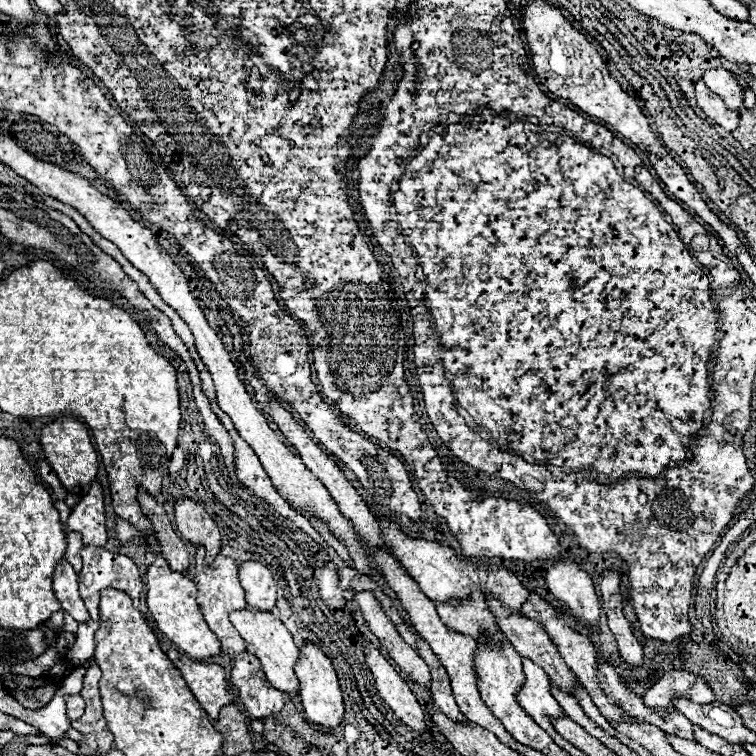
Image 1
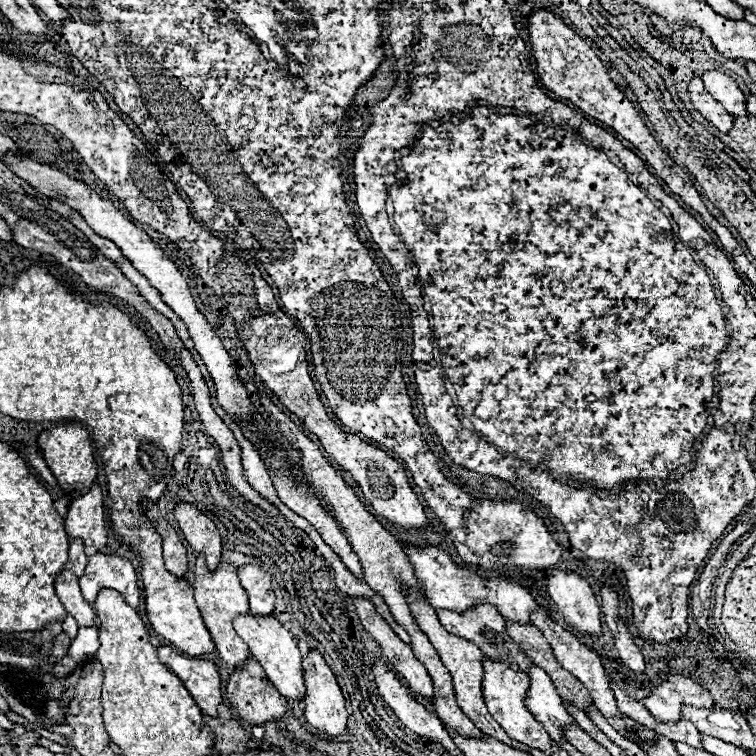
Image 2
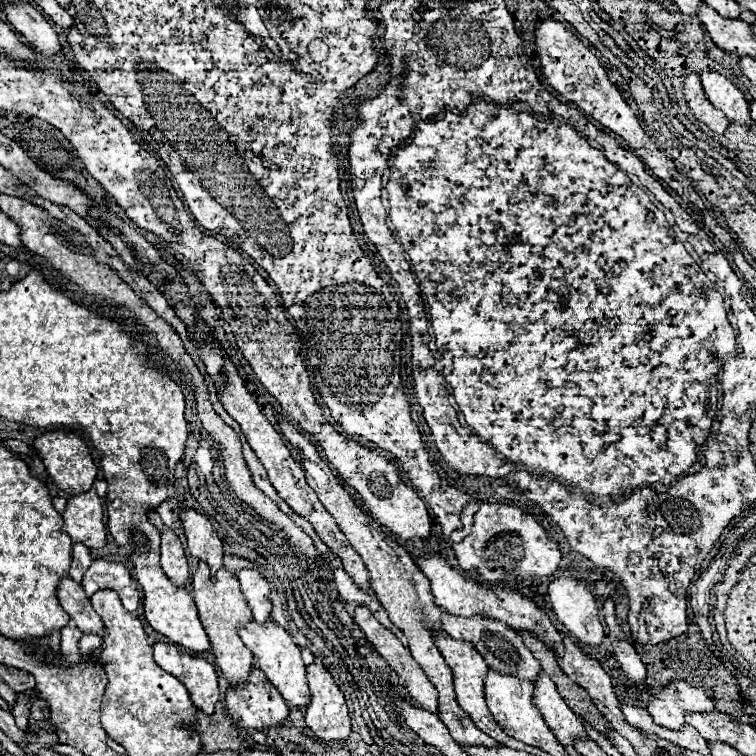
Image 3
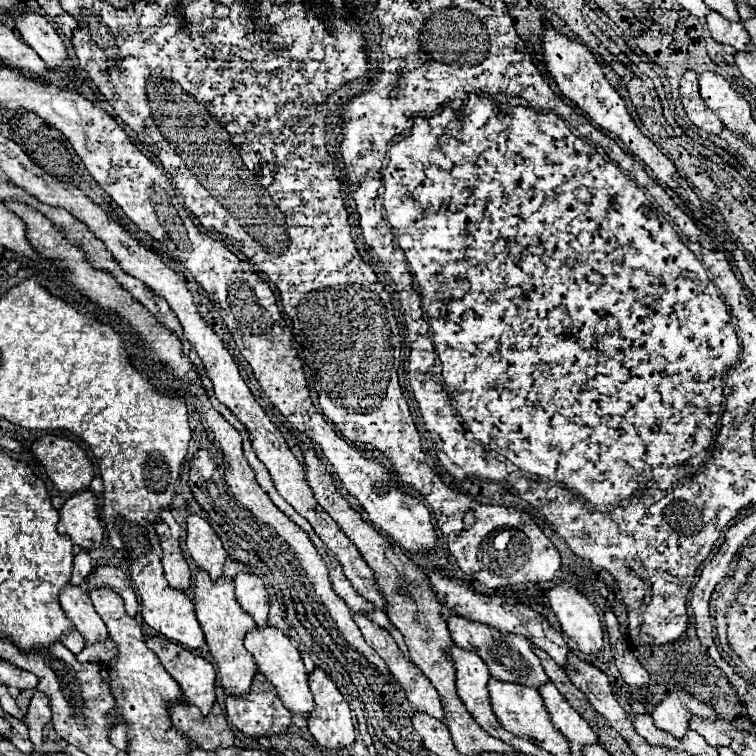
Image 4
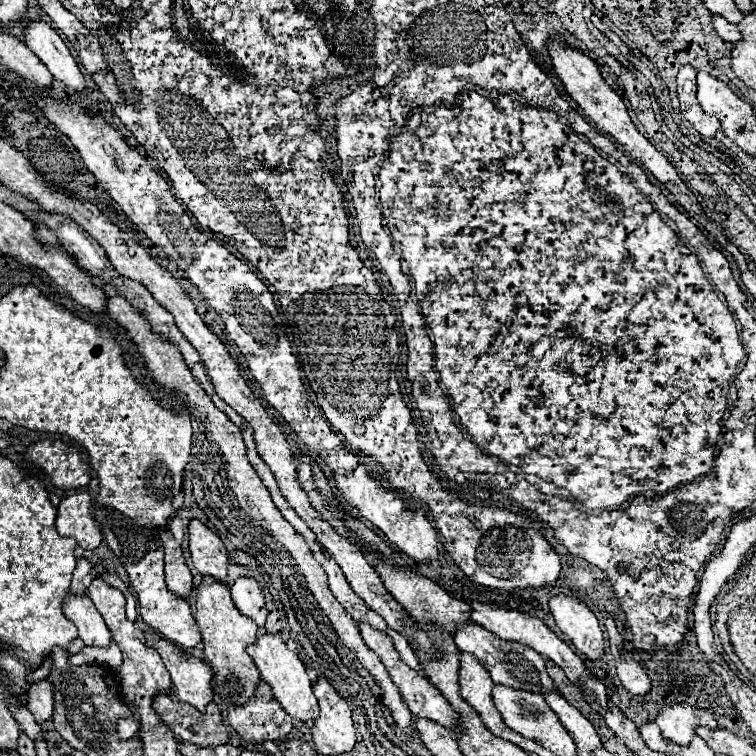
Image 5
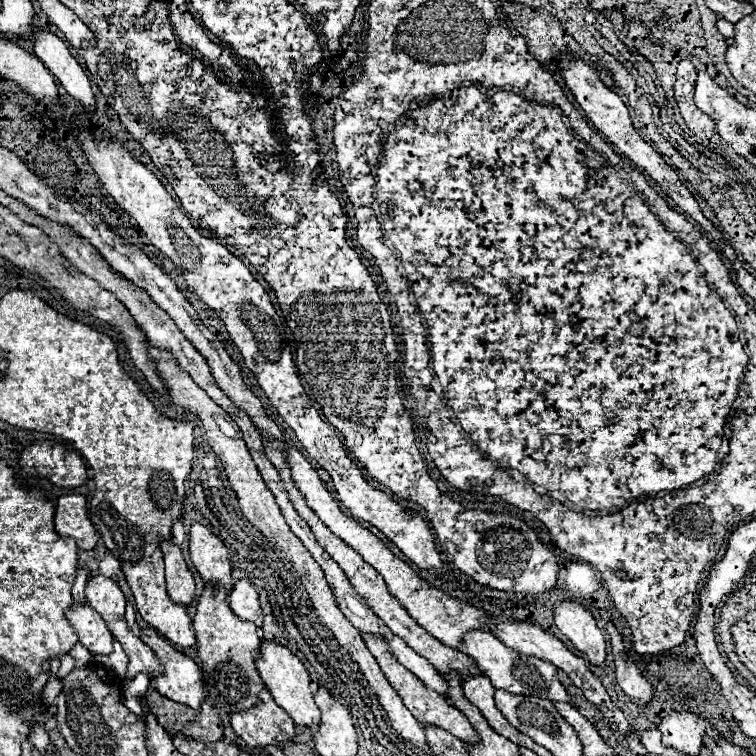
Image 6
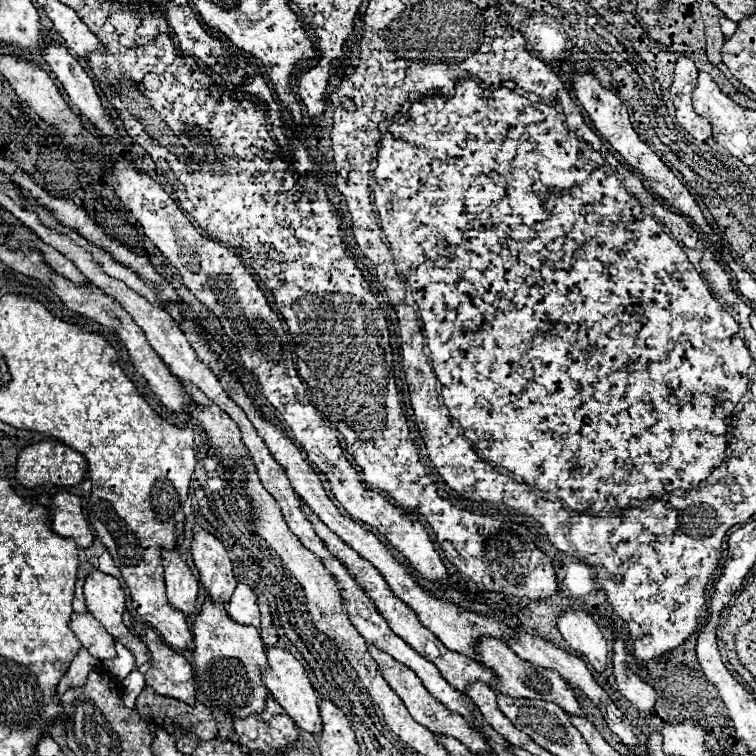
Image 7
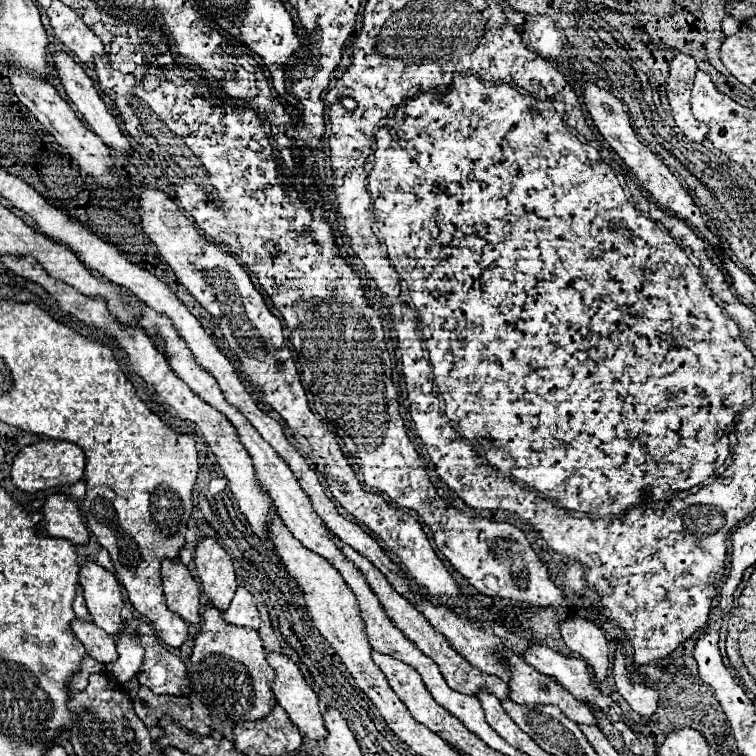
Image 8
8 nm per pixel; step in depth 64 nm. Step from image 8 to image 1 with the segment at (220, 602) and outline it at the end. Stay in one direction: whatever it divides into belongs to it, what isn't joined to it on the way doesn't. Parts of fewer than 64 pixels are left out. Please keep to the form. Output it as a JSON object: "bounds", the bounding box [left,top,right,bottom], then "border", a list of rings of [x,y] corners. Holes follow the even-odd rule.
{"bounds":[174,498,220,560],"border":[[[180,498],[174,504],[174,522],[182,538],[206,548],[206,560],[214,560],[220,552],[220,530],[210,514],[194,500]]]}

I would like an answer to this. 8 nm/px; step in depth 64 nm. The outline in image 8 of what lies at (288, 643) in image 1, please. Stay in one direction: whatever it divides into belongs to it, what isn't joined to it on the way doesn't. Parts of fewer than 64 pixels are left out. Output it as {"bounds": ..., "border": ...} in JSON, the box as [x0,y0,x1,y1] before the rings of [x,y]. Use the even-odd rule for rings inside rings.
{"bounds":[266,652,326,740],"border":[[[268,652],[266,654],[266,660],[268,664],[274,668],[276,676],[274,676],[274,682],[270,684],[278,704],[286,710],[286,714],[290,716],[292,724],[298,726],[300,732],[304,732],[306,736],[314,738],[314,740],[320,740],[326,736],[326,728],[324,728],[324,720],[322,720],[322,714],[320,714],[320,708],[318,708],[318,696],[316,692],[306,684],[300,668],[282,652]]]}

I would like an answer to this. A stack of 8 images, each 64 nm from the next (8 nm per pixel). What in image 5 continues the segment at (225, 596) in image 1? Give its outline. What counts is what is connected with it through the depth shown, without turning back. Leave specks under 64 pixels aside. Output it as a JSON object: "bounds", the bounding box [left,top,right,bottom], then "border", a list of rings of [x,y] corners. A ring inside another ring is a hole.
{"bounds":[194,576,260,706],"border":[[[202,576],[202,582],[198,586],[196,594],[196,614],[194,614],[198,628],[202,632],[202,644],[206,662],[214,668],[214,680],[220,688],[222,702],[226,706],[230,704],[246,704],[252,696],[256,684],[260,682],[260,674],[256,670],[256,664],[246,654],[246,644],[252,644],[256,640],[258,626],[248,616],[242,616],[238,608],[234,608],[230,586],[222,584],[218,580],[210,580],[210,576]]]}

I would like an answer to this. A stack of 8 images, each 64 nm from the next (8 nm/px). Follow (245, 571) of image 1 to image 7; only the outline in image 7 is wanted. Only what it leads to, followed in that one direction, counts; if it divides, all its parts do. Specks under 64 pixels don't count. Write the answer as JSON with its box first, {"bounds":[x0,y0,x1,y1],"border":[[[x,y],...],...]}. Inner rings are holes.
{"bounds":[226,584,260,628],"border":[[[238,584],[228,606],[226,606],[228,614],[232,620],[240,622],[240,624],[250,624],[260,628],[260,612],[258,612],[258,602],[256,602],[256,594],[252,592],[250,586],[246,584]]]}

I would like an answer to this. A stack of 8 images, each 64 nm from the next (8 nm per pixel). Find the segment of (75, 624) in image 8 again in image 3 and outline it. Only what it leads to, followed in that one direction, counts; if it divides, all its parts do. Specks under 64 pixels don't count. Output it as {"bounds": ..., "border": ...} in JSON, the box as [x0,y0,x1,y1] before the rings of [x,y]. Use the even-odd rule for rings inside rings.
{"bounds":[58,576,104,632],"border":[[[64,576],[62,582],[58,584],[58,600],[82,632],[100,632],[100,628],[104,632],[104,624],[96,616],[82,586],[78,582],[74,582],[70,576]]]}

